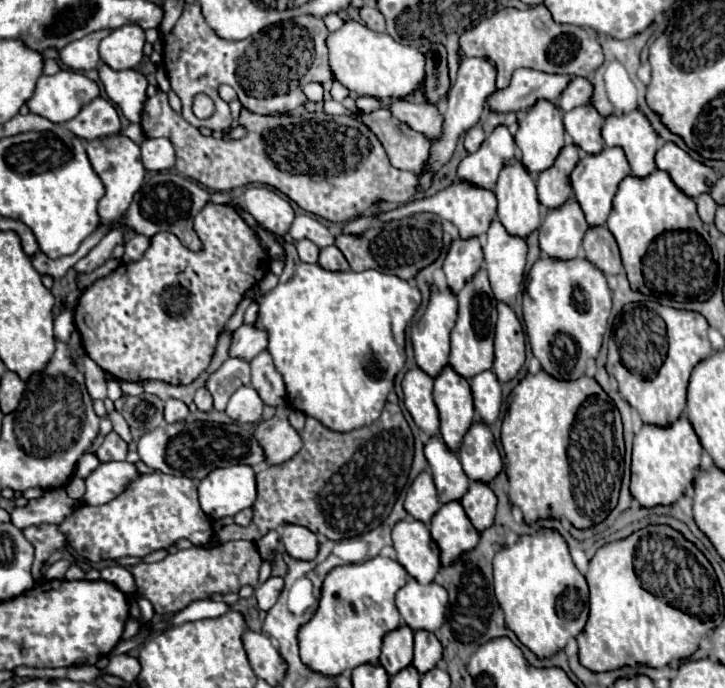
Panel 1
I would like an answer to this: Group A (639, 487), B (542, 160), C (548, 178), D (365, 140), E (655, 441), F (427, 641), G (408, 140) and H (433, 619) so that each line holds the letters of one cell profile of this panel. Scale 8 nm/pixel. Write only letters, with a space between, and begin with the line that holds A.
A E
B
C
D
F
G
H

